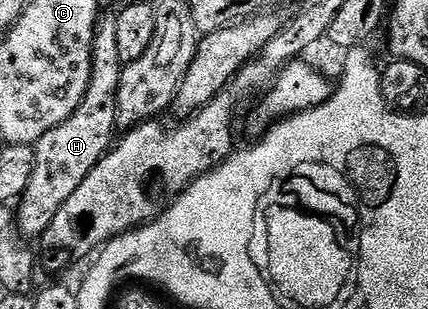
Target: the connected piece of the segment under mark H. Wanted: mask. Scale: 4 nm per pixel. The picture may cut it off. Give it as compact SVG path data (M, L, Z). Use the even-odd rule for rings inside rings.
M94 35L92 41L92 77L88 81L88 91L84 101L80 101L80 105L76 105L76 113L72 113L72 117L68 117L68 121L56 125L56 129L48 129L48 133L44 133L44 137L40 137L40 141L33 144L36 169L32 169L32 181L28 181L28 189L24 189L22 198L16 204L17 230L23 236L42 237L44 235L64 201L68 200L68 197L80 187L84 177L92 172L93 167L104 158L106 152L115 142L116 134L114 135L114 131L119 130L116 121L116 93L120 89L122 68L123 61L116 46L116 35Z

